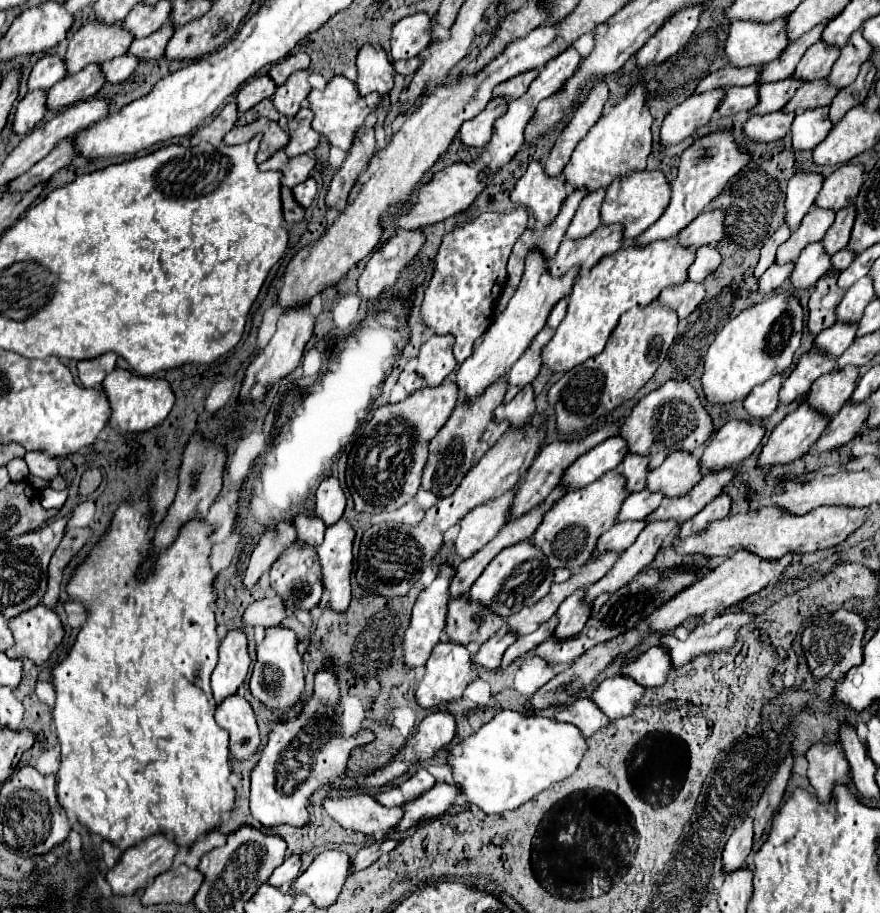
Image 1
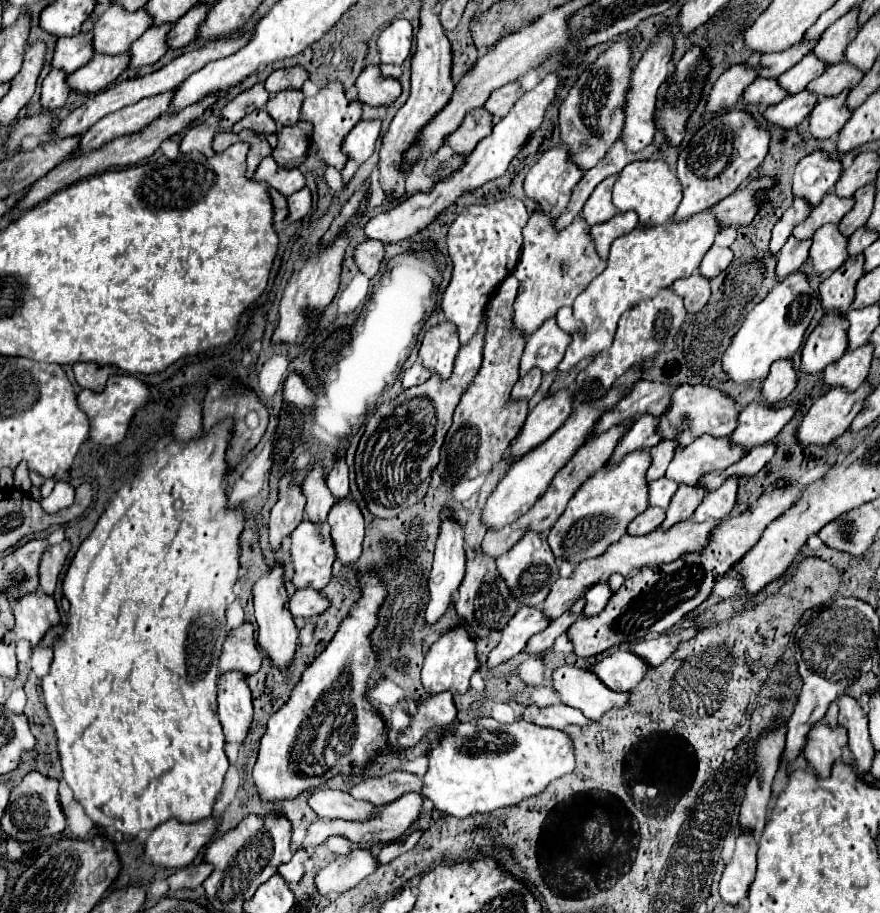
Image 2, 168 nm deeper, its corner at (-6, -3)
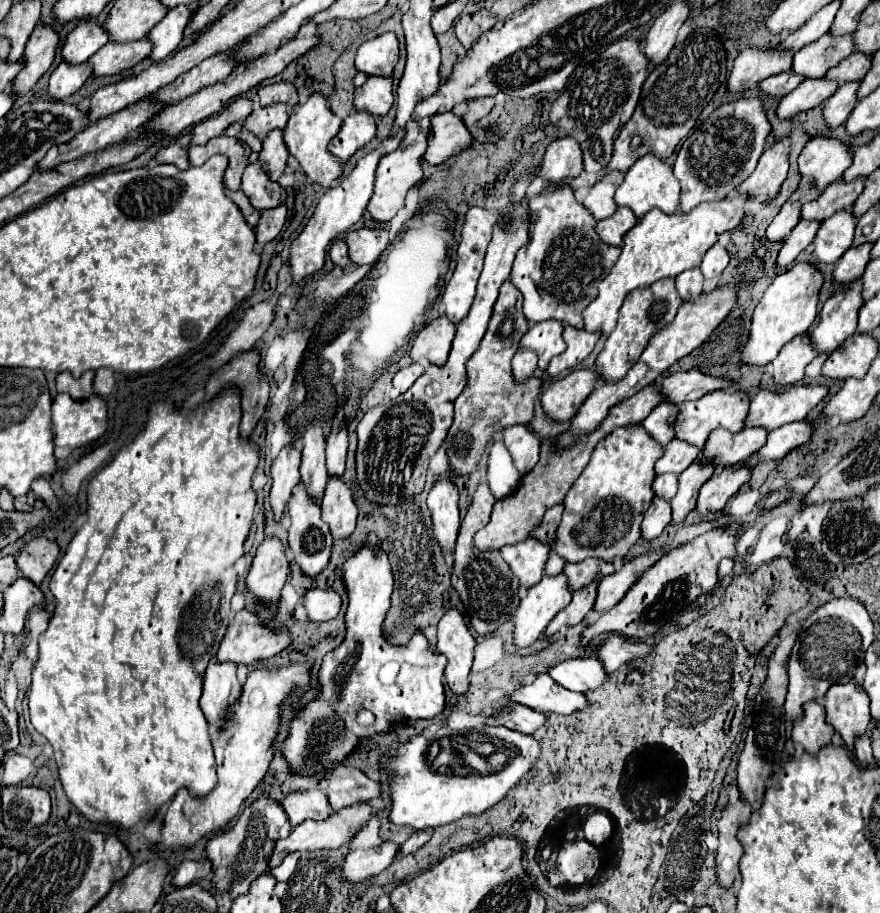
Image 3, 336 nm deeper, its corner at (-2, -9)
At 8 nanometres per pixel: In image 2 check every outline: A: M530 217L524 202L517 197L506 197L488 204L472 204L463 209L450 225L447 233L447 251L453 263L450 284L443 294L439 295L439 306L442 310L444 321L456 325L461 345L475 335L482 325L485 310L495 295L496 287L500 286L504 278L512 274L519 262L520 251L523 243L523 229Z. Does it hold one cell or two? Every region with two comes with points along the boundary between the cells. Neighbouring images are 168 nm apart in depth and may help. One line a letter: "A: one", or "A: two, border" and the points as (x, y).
A: one

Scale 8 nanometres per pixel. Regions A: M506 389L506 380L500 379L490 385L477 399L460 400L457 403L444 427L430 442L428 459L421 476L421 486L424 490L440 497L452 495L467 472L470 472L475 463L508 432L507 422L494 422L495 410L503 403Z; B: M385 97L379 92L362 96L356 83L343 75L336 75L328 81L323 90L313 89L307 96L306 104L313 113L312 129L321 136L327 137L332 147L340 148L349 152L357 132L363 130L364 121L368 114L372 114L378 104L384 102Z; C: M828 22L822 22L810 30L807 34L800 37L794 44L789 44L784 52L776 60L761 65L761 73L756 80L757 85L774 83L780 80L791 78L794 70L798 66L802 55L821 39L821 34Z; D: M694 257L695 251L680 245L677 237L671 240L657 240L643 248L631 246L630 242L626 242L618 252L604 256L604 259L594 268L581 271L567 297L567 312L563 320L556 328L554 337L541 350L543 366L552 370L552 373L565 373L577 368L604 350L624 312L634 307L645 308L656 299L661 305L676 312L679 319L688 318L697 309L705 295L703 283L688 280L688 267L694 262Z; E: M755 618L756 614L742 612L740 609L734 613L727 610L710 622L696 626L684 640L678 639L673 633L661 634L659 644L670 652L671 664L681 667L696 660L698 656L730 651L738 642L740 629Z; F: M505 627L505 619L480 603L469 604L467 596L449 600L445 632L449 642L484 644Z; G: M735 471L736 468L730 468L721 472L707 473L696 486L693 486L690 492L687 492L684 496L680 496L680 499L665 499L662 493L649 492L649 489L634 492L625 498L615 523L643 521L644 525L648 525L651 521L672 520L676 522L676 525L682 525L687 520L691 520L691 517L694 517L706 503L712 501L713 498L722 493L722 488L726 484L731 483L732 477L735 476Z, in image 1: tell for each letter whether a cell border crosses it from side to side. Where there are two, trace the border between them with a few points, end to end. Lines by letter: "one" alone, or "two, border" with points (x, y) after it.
A: one
B: one
C: one
D: two, border (688, 280), (666, 287), (658, 295), (657, 299)
E: one
F: one
G: two, border (664, 498), (659, 506), (642, 520)

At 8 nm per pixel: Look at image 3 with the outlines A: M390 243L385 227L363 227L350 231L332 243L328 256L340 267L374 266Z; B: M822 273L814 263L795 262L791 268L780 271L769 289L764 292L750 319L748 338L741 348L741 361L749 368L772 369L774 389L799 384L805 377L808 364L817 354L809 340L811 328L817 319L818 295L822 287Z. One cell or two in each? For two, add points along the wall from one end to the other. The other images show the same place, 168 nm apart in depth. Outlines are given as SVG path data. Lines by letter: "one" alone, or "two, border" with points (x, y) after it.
A: two, border (344, 237), (348, 254), (354, 266)
B: two, border (807, 333), (798, 334), (790, 340), (773, 358), (769, 367)

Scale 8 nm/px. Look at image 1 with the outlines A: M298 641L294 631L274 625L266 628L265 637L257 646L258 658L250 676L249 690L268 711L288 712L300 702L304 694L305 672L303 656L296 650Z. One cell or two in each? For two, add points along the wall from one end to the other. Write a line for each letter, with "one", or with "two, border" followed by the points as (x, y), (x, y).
A: one

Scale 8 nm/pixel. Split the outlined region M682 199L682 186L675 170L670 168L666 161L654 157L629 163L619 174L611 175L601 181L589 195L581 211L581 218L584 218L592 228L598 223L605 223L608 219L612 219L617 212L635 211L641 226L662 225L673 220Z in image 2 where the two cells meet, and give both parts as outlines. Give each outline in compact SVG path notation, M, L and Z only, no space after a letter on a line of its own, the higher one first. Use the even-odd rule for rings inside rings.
M655 157L626 165L618 174L612 195L612 202L617 212L635 211L641 226L662 225L662 223L673 220L682 199L682 186L677 173L666 164L666 161Z
M618 174L607 177L589 195L588 201L581 211L581 218L584 218L590 228L598 223L605 223L616 215L617 209L612 202L612 195L617 179Z

